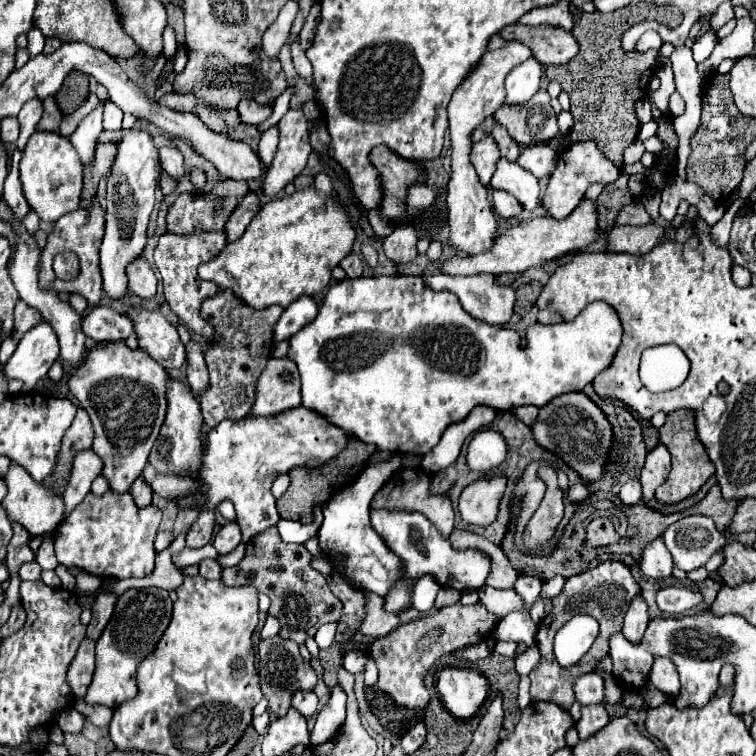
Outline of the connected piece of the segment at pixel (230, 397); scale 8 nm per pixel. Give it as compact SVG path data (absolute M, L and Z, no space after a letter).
M217 292L203 302L201 316L215 328L215 336L207 342L205 362L209 368L209 386L199 396L203 422L213 428L221 420L241 420L249 416L255 400L255 380L263 372L273 350L273 326L277 324L283 308L269 306L265 310L253 310L237 300L231 292Z

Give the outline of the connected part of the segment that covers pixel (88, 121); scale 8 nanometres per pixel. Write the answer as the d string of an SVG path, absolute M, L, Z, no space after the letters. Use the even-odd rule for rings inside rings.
M101 100L99 106L79 124L79 128L69 136L71 144L75 146L79 158L83 162L91 162L93 158L93 152L95 152L95 144L97 144L97 138L99 134L103 132L103 106L105 106L107 100Z

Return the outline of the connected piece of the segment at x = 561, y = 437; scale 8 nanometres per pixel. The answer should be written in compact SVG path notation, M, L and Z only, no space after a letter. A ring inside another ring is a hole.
M571 392L555 398L539 410L539 418L533 426L535 440L563 458L583 480L599 480L603 474L603 460L611 448L611 424L605 414L583 392Z

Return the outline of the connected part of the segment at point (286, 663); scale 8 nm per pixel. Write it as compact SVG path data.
M281 636L265 638L259 642L259 678L263 696L269 700L269 708L275 716L283 716L291 708L291 696L297 690L313 690L317 684L317 674L301 658L299 646L293 640Z

